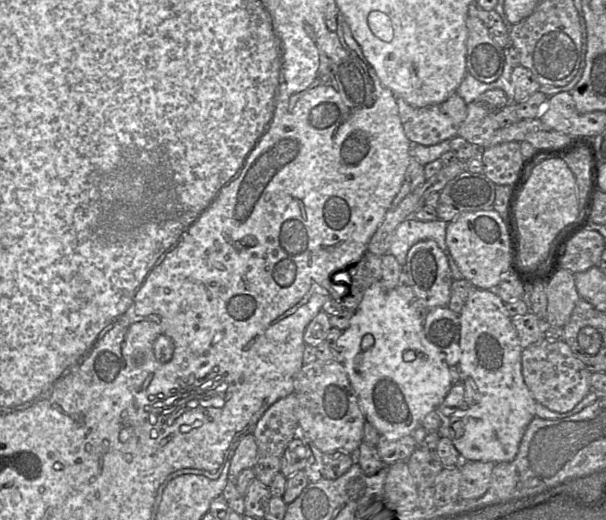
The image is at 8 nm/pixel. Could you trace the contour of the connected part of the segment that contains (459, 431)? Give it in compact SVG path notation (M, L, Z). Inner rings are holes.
M475 289L459 314L461 359L459 375L464 384L462 407L443 421L439 433L449 438L464 461L509 462L518 452L523 434L535 416L536 401L522 375L522 350L505 303L493 291Z

